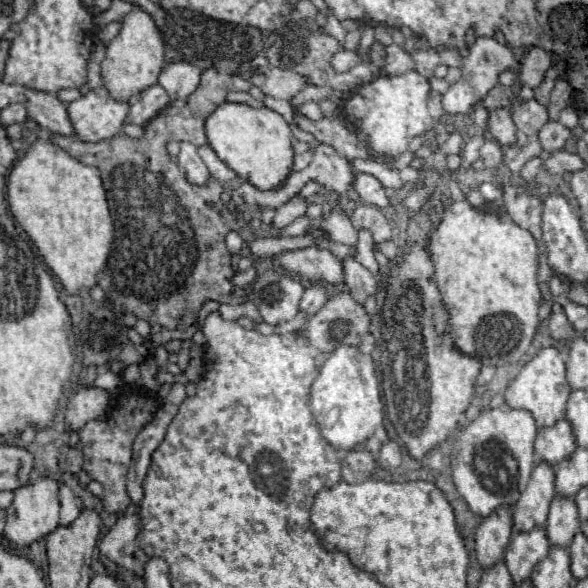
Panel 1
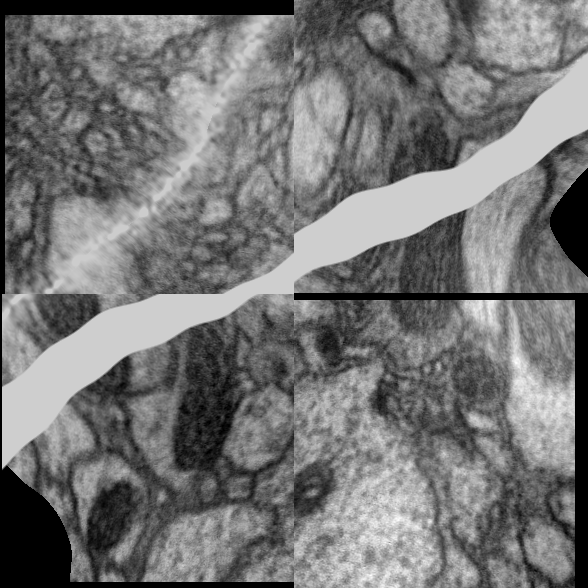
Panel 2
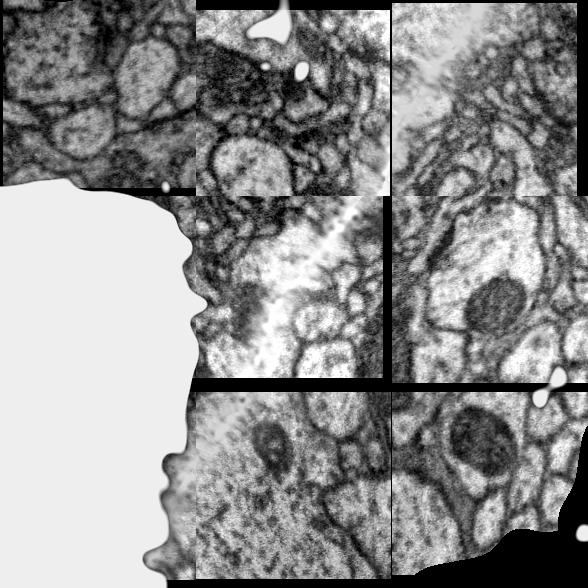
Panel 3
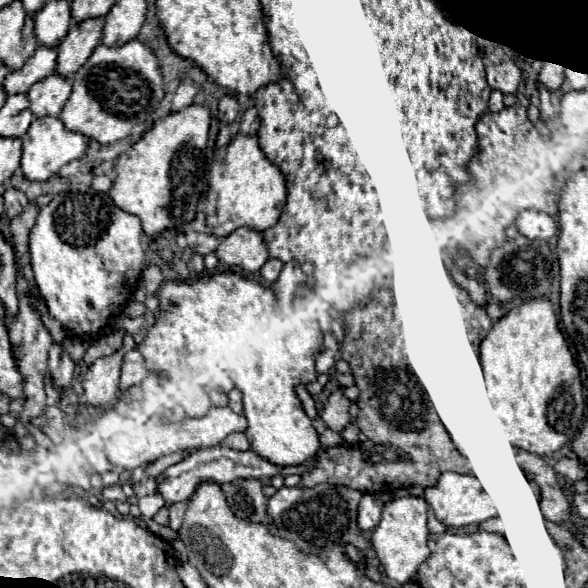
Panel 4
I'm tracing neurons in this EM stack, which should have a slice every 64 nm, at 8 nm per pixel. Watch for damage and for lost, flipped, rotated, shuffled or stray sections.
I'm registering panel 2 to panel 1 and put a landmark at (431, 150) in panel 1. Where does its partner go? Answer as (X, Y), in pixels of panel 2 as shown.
(164, 151)

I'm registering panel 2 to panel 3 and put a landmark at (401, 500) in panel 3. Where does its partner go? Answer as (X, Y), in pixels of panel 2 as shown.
(189, 540)

